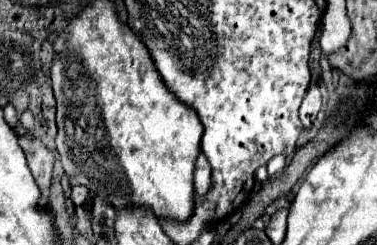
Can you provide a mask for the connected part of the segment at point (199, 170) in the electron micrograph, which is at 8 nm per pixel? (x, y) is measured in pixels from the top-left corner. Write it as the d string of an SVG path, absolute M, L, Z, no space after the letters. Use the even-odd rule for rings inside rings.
M200 153L198 163L196 163L194 187L196 187L196 195L198 197L204 197L212 189L212 167L210 167L208 159L204 157L204 153Z

